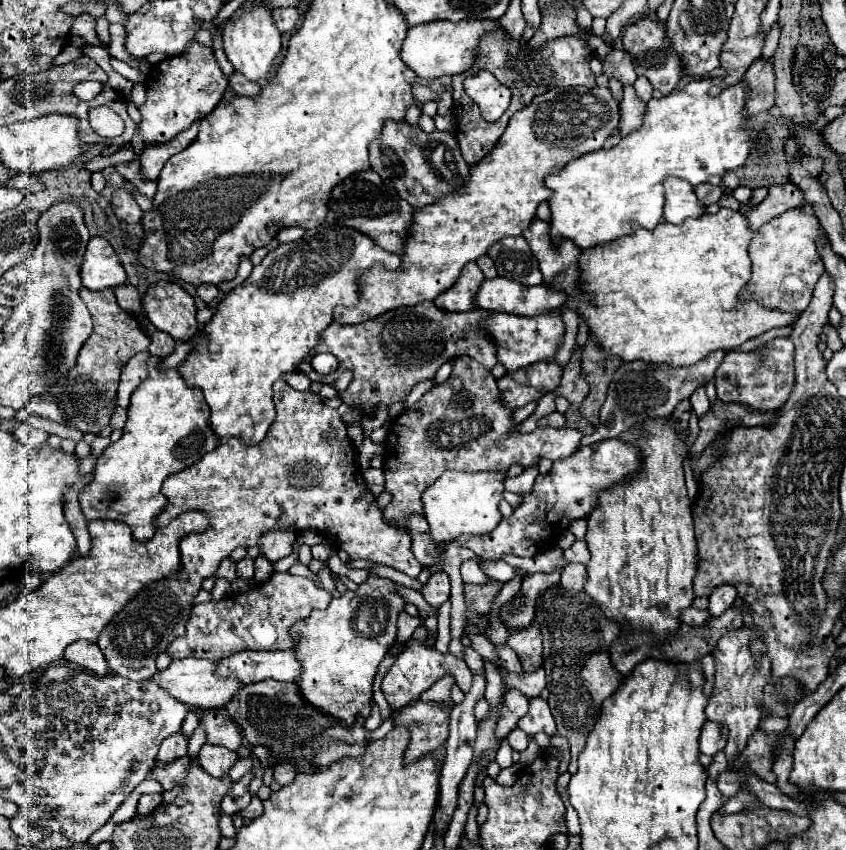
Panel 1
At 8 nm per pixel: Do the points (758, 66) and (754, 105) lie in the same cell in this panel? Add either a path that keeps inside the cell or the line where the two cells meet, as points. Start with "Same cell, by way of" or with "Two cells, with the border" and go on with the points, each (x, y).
Same cell, by way of (755, 81), (755, 104)

